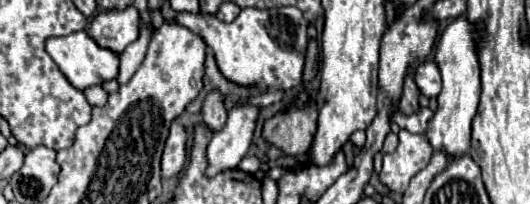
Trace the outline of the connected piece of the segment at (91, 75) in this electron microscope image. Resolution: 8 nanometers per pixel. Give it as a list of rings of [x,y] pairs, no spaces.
[[[76,31],[66,37],[50,37],[46,41],[46,51],[54,59],[54,63],[60,67],[60,71],[66,75],[66,79],[80,91],[92,85],[102,85],[118,77],[118,65],[120,65],[118,55],[110,49],[100,47],[86,31]]]

